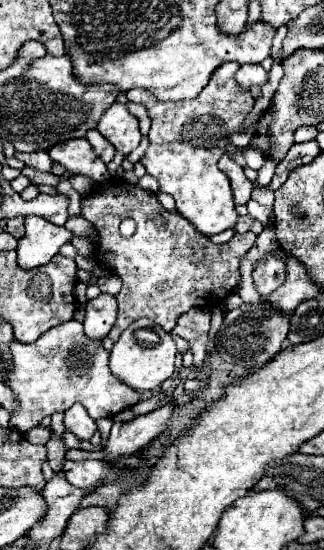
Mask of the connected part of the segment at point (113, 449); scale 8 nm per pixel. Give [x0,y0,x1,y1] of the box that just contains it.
[104,402,172,466]

